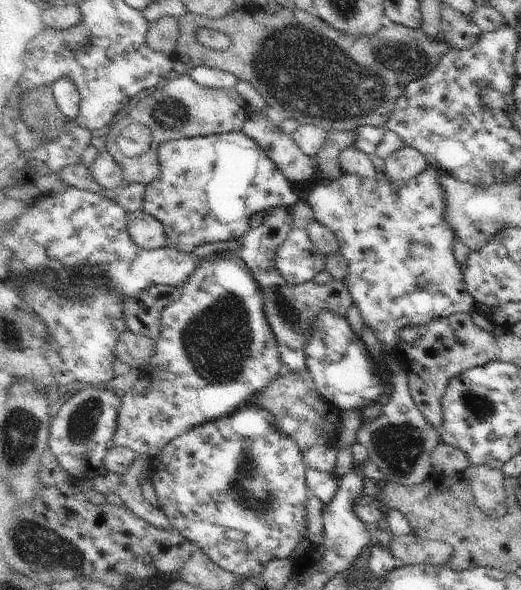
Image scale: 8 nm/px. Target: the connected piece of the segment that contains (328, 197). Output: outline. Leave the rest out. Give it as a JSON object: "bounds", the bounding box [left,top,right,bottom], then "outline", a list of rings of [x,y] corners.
{"bounds":[308,165,476,353],"outline":[[[432,165],[420,178],[397,181],[386,175],[363,178],[357,174],[345,175],[336,180],[320,182],[308,197],[318,222],[329,226],[341,244],[341,254],[349,260],[350,274],[347,288],[359,308],[363,310],[366,326],[371,326],[387,353],[400,345],[401,330],[409,326],[427,326],[439,318],[476,310],[476,300],[467,290],[463,270],[455,256],[455,230],[445,216],[445,202],[441,170]]]}

